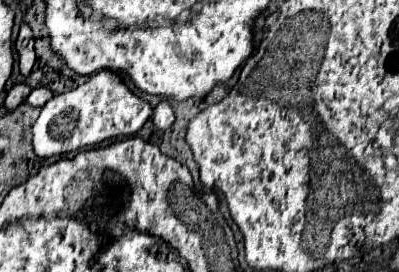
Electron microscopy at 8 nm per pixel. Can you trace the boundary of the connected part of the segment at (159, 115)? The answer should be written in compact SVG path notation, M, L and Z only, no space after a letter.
M163 100L163 102L153 110L153 122L155 122L155 126L157 126L159 130L167 130L167 128L173 126L175 114L173 114L169 102Z

